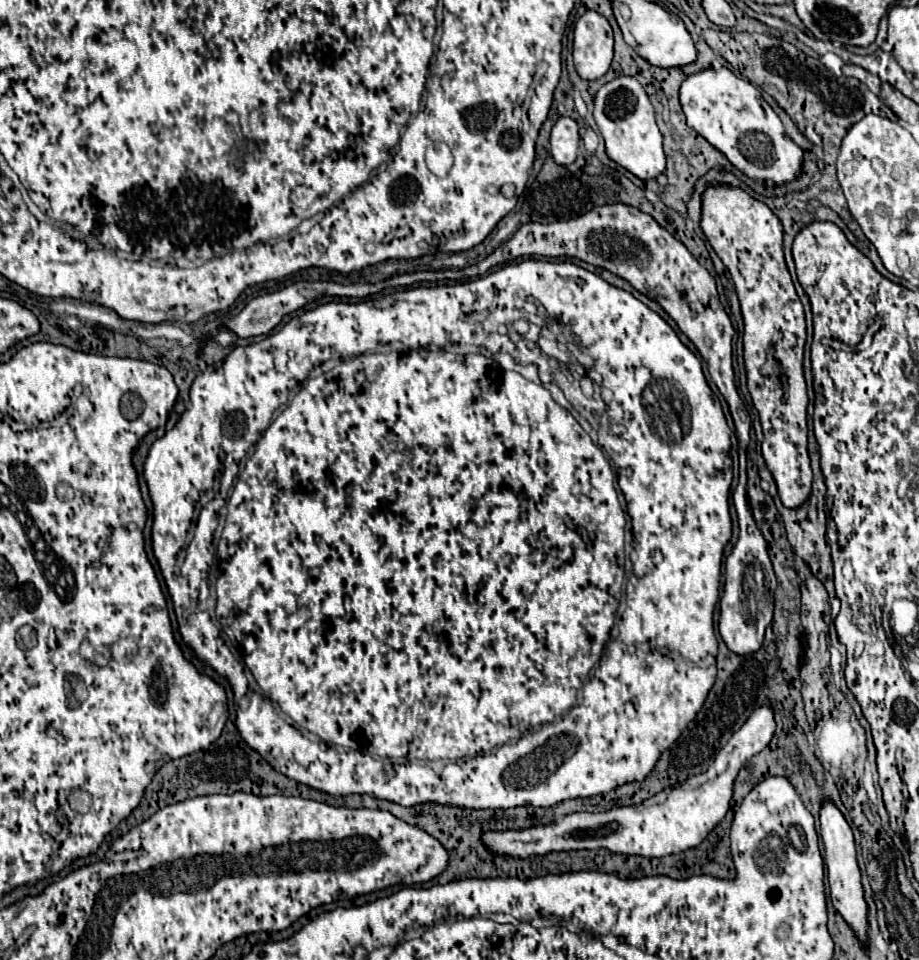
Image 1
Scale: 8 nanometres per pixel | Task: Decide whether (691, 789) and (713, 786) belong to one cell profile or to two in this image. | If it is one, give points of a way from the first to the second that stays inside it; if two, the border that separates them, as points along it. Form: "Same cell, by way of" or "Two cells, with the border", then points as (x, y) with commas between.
Same cell, by way of (703, 794)

